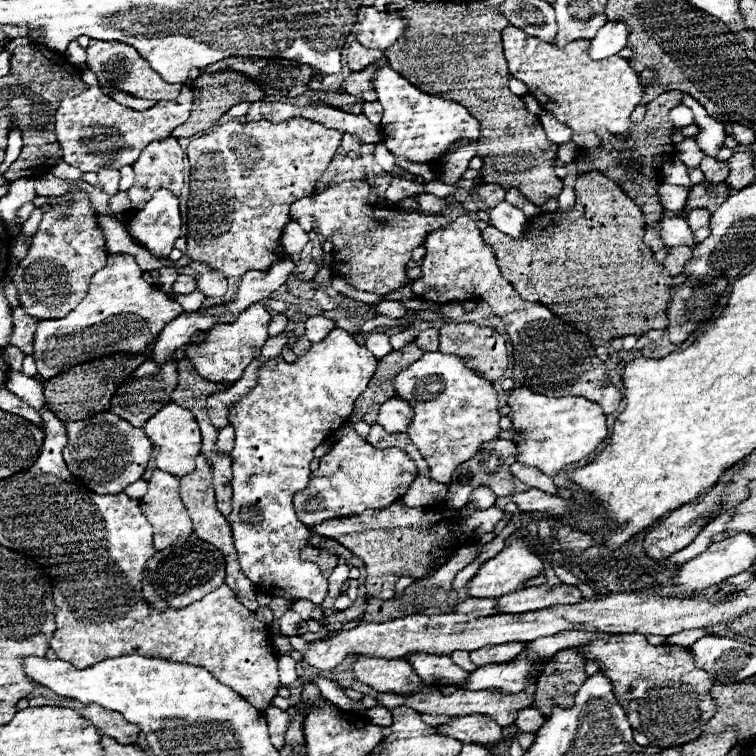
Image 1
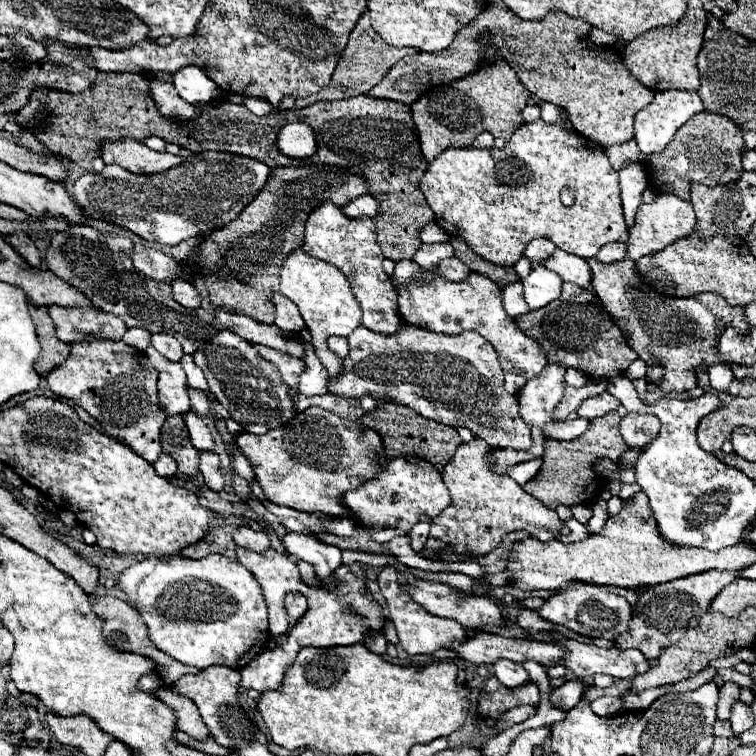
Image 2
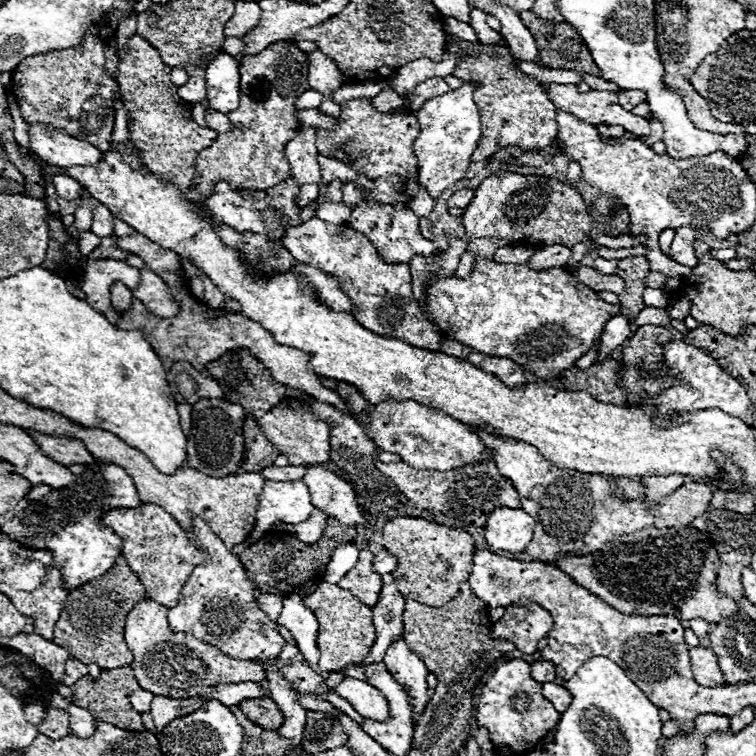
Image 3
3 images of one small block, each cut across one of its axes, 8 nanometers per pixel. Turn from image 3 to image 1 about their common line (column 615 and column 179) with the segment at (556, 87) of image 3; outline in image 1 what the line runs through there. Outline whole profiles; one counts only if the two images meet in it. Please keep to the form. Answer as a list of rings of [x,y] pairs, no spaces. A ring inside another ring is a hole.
[[[90,86],[78,96],[65,97],[56,110],[54,132],[62,148],[62,160],[80,167],[82,171],[98,172],[102,168],[120,168],[124,164],[134,164],[140,152],[156,140],[168,138],[172,130],[184,124],[190,116],[192,94],[190,88],[182,88],[176,102],[160,100],[152,108],[136,112],[128,106],[114,102],[110,96],[102,94],[98,86]]]

